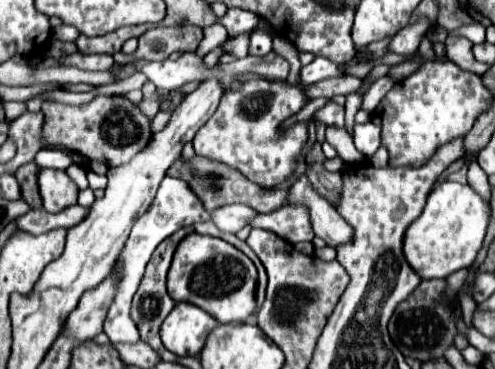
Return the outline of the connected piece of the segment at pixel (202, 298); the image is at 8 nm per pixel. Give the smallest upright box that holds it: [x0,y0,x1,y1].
[167,232,257,324]

